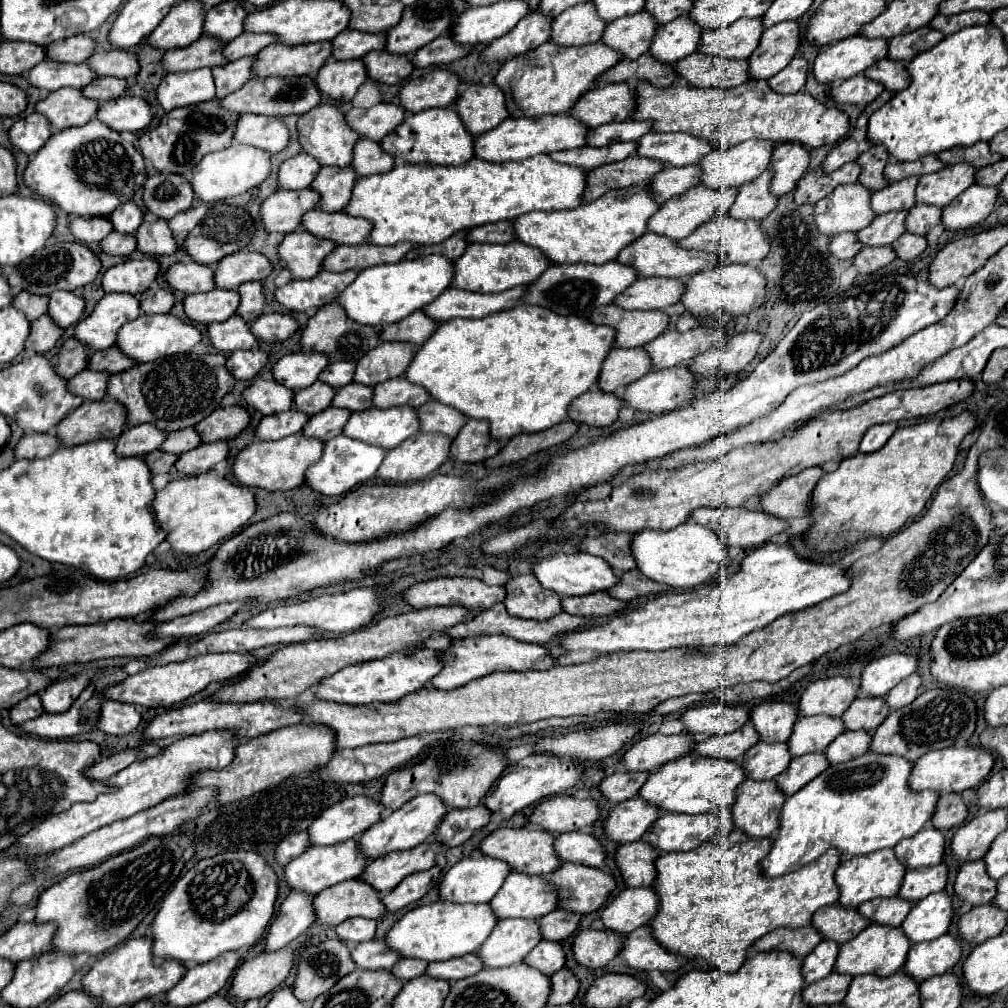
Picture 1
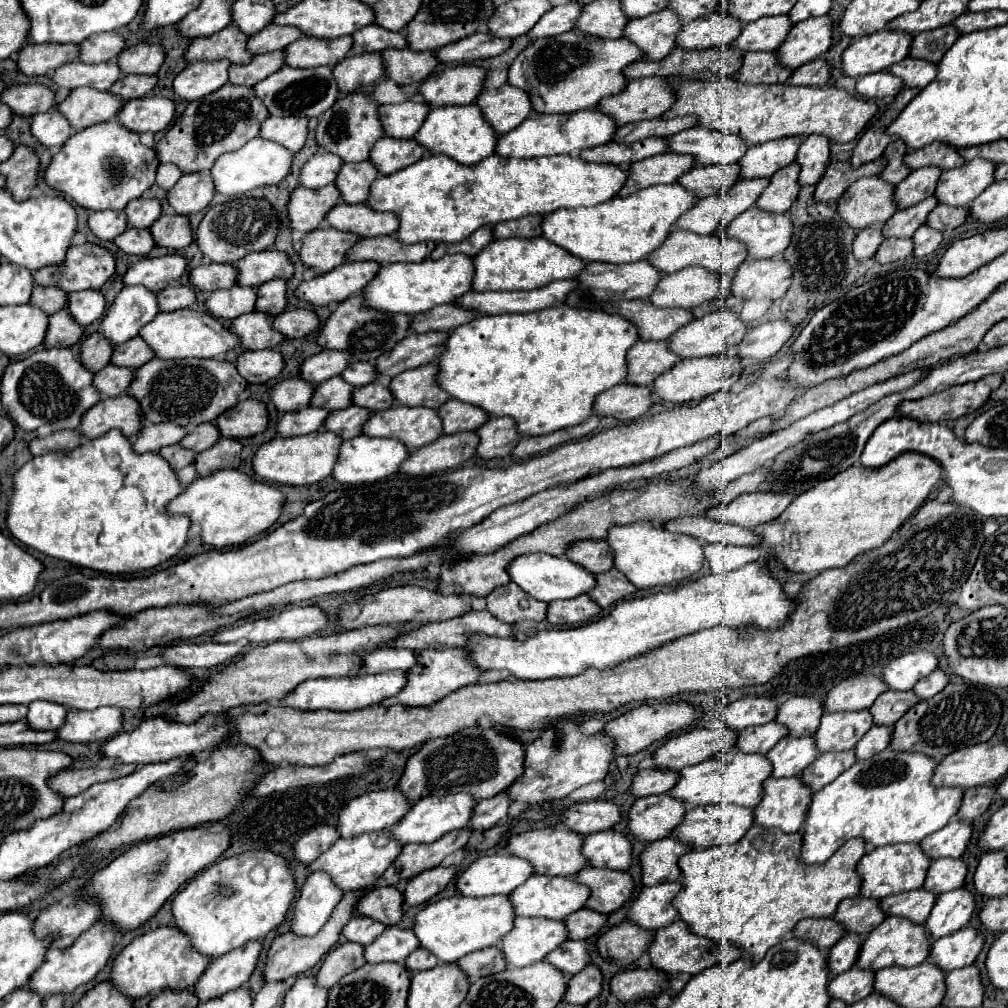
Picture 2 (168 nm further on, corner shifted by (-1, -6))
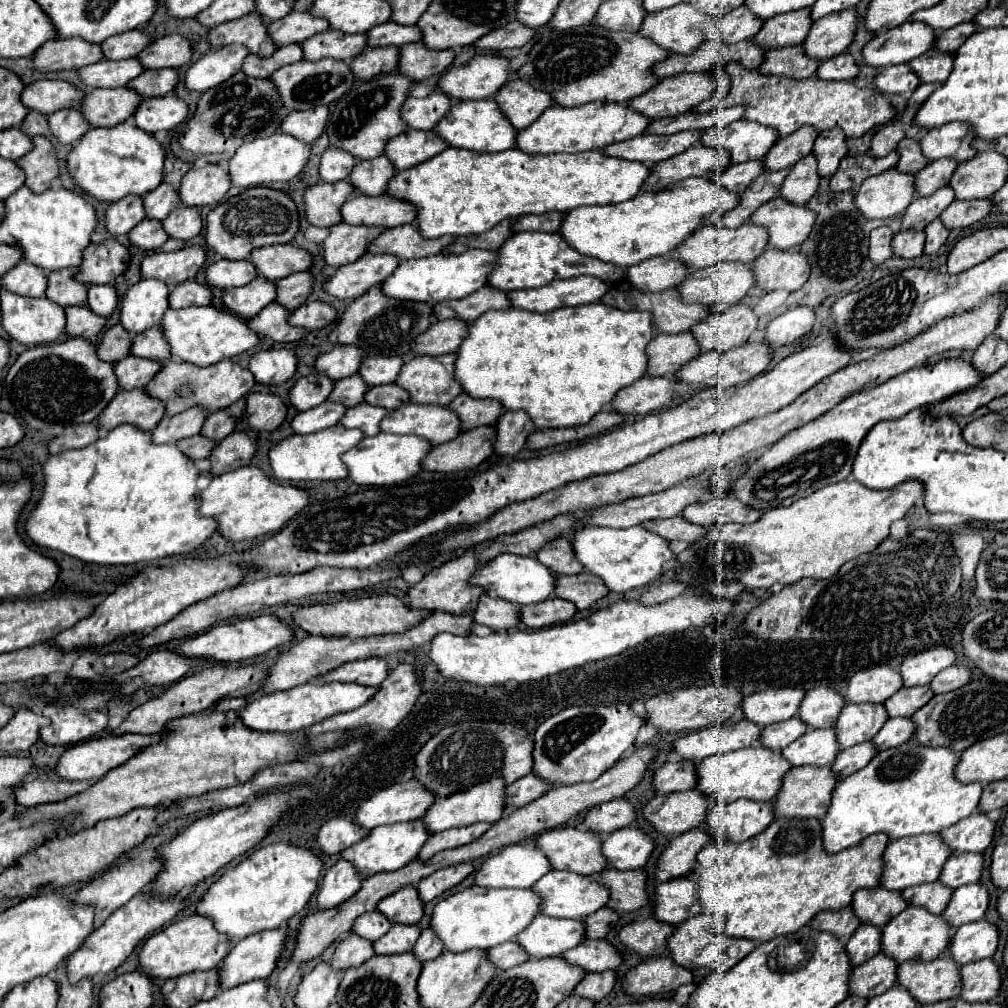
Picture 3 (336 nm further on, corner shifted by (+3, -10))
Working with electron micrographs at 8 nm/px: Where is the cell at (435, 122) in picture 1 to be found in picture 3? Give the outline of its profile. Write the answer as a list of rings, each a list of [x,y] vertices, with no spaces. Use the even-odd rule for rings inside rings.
[[[494,98],[486,100],[462,100],[452,106],[452,110],[438,122],[436,134],[444,138],[454,148],[466,148],[474,152],[500,152],[514,148],[518,130],[506,120]]]

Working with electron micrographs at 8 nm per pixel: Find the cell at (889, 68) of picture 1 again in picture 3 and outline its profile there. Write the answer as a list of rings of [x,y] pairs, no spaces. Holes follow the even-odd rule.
[[[930,50],[920,54],[910,62],[914,72],[920,76],[922,82],[944,82],[948,80],[952,72],[952,60],[954,54],[940,52],[940,50]]]

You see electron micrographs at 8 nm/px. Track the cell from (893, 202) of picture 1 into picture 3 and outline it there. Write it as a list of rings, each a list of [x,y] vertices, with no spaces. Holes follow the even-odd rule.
[[[934,160],[916,174],[916,192],[918,196],[930,196],[938,188],[946,186],[952,178],[952,172],[958,168],[956,160]]]

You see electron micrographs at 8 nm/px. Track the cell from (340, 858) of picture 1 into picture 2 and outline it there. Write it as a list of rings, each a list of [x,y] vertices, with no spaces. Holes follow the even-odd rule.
[[[388,830],[380,832],[368,832],[350,840],[336,840],[328,852],[318,856],[308,868],[310,872],[326,872],[334,880],[334,884],[342,892],[352,892],[352,890],[362,890],[362,888],[372,888],[376,886],[378,878],[384,874],[384,870],[394,862],[394,858],[400,854],[402,846],[392,838]]]

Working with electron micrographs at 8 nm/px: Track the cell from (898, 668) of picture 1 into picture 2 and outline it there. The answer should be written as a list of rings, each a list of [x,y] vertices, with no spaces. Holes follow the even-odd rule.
[[[920,650],[894,658],[882,672],[882,680],[890,690],[912,690],[912,686],[936,670],[938,658],[932,652]]]

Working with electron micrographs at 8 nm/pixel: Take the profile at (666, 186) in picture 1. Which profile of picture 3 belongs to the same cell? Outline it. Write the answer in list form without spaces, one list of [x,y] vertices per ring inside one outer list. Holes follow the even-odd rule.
[[[752,160],[752,162],[742,162],[742,164],[730,164],[724,174],[712,174],[710,178],[716,180],[718,184],[724,184],[728,190],[744,192],[756,176],[764,172],[764,162],[762,160]]]

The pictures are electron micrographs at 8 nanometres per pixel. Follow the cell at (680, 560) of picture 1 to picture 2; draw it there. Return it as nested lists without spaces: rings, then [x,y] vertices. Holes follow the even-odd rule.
[[[644,522],[612,528],[606,542],[614,552],[614,566],[620,572],[624,572],[628,580],[638,588],[664,588],[664,586],[674,588],[684,580],[692,578],[694,574],[698,574],[704,564],[704,550],[698,540]]]

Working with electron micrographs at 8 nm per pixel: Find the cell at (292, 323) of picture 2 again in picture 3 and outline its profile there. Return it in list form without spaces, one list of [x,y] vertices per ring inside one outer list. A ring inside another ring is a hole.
[[[306,302],[300,308],[296,308],[290,314],[290,324],[294,326],[302,326],[308,330],[320,330],[324,326],[328,326],[330,322],[334,322],[336,318],[336,308],[326,304],[326,302]]]

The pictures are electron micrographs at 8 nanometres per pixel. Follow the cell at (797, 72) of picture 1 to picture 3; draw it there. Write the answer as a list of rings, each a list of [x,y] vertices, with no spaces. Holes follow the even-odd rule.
[[[844,52],[836,58],[824,60],[816,72],[822,80],[854,80],[858,76],[858,64],[854,62],[852,54]]]

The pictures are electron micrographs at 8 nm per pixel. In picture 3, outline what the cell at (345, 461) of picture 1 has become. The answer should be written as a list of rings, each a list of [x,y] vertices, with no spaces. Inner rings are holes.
[[[380,432],[372,438],[364,438],[358,446],[348,450],[342,460],[350,470],[350,480],[356,484],[374,484],[374,486],[394,486],[402,484],[408,478],[416,476],[422,470],[422,460],[430,452],[432,444],[428,440],[422,440],[422,436],[398,436]]]

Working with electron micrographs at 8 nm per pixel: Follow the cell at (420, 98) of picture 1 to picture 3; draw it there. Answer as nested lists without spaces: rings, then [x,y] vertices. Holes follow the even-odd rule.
[[[478,54],[460,68],[450,68],[438,88],[456,100],[492,98],[510,76],[510,60],[494,54]]]

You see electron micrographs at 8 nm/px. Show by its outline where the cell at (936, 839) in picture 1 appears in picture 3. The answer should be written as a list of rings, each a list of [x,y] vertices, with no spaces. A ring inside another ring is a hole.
[[[976,810],[972,816],[944,828],[942,838],[954,852],[984,852],[996,832],[996,822],[990,820],[984,812]]]

